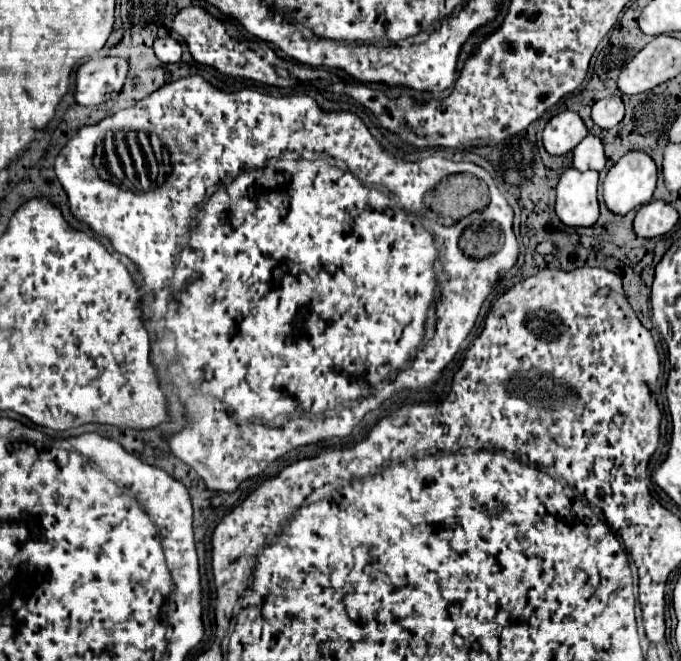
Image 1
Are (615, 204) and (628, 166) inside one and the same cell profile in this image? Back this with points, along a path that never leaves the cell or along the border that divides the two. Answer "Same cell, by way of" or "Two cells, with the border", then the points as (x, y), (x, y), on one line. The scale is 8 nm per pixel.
Same cell, by way of (628, 187)

